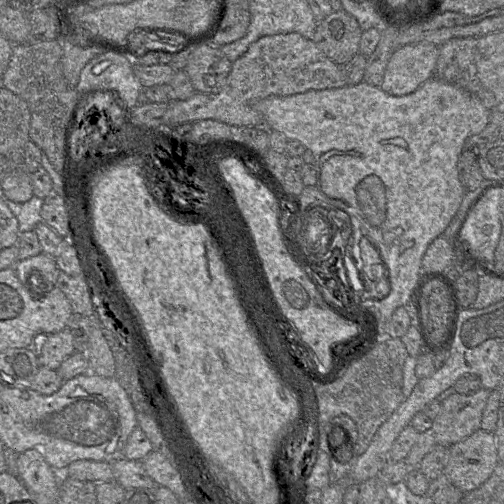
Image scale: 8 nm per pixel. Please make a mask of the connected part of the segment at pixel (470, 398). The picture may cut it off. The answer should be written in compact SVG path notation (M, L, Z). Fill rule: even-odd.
M482 387L472 395L454 393L442 401L431 427L436 444L449 447L479 430L489 394Z

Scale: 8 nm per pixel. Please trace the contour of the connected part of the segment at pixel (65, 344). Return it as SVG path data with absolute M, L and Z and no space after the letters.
M67 328L55 334L38 335L32 351L41 368L56 371L74 353L74 338Z

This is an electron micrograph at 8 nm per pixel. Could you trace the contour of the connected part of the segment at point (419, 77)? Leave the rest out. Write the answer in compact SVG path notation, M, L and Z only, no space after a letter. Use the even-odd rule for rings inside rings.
M429 42L397 48L388 60L380 88L393 96L414 92L434 76L437 58L438 46Z

